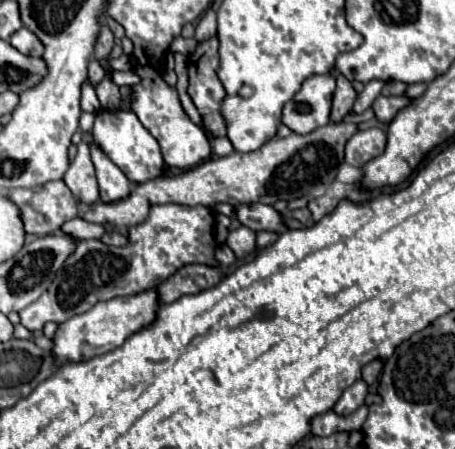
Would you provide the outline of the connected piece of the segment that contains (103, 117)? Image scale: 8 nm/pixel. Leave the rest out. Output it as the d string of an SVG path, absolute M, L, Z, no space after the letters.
M100 109L96 113L96 121L94 121L94 141L112 159L112 163L116 163L122 169L122 173L132 183L150 181L150 179L156 179L156 177L162 175L164 159L162 159L158 141L150 135L150 131L138 121L138 117L132 111Z

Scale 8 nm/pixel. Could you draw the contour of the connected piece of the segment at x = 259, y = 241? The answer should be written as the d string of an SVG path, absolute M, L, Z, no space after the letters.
M258 231L256 233L256 249L258 251L270 247L274 241L278 241L278 235L274 235L274 233L268 233L268 231Z

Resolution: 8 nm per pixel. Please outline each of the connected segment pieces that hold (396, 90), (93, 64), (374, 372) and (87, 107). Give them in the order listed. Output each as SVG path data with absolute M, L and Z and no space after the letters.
M390 81L385 84L385 87L382 89L382 95L388 96L399 96L406 91L408 87L407 84L399 81Z
M90 61L90 65L88 65L88 81L92 83L92 85L96 85L96 83L100 83L104 79L104 69L102 69L102 65L98 63L98 61Z
M372 361L372 363L368 363L364 369L362 369L362 379L368 383L368 385L372 385L376 379L378 379L378 375L380 375L380 369L382 369L382 361Z
M88 81L82 83L80 106L83 112L96 113L100 109L100 103L98 103L98 97L96 97L96 91L92 89L92 85Z

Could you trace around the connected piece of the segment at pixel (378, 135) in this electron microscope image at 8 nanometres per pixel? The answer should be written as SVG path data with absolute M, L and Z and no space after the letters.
M372 127L366 131L358 131L346 143L346 163L354 167L362 167L370 159L382 155L386 149L386 131Z

